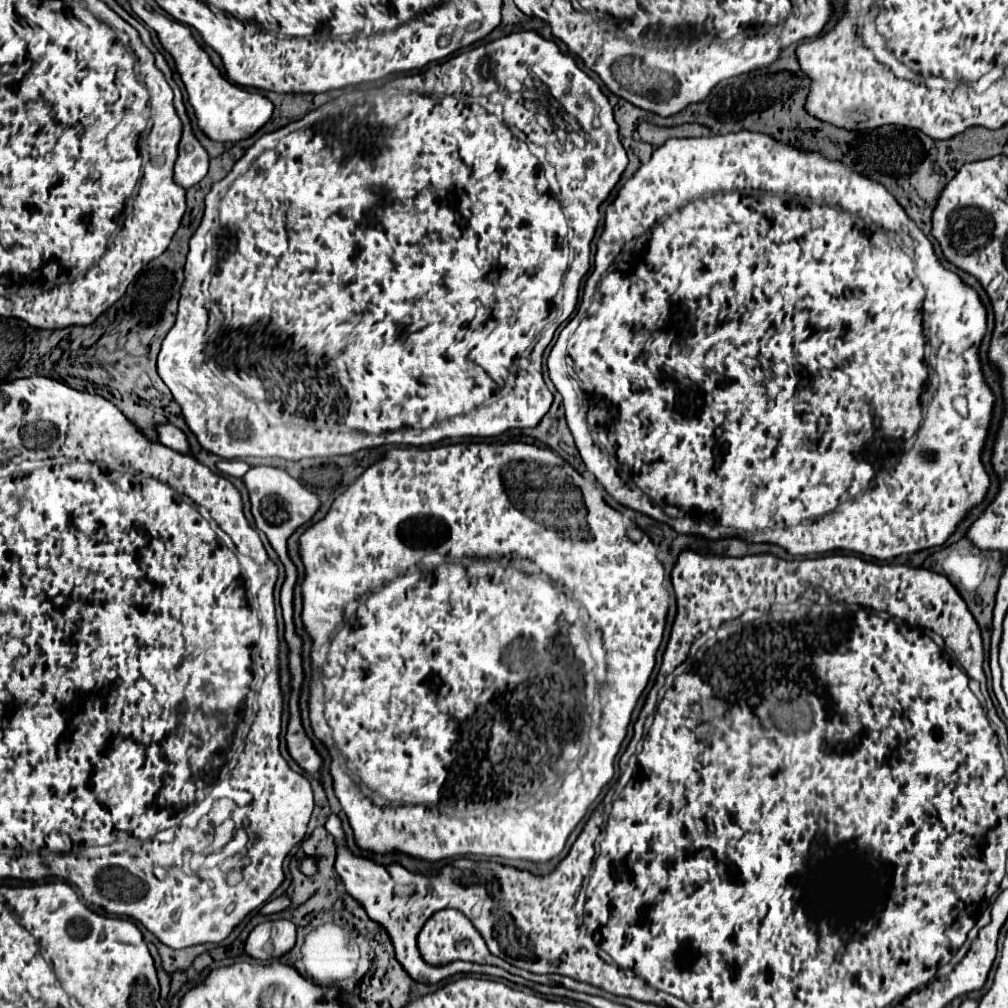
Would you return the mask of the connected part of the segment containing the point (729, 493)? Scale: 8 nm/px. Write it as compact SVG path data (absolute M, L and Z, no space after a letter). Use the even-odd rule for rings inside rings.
M742 130L738 134L726 134L726 136L682 138L682 140L680 138L672 138L664 146L656 148L652 158L650 158L650 162L642 164L640 170L630 180L624 182L624 186L620 188L616 200L606 208L604 232L598 238L594 270L592 270L590 278L586 280L584 298L582 298L580 308L576 310L574 318L562 328L562 332L560 332L552 352L548 356L548 374L550 374L550 380L554 382L556 390L562 394L568 428L570 428L574 440L576 440L576 446L580 450L580 456L582 456L586 468L596 476L596 480L604 486L604 490L616 502L620 502L620 504L624 504L624 506L628 506L632 510L638 510L642 514L648 514L650 518L672 526L676 532L702 534L702 536L706 536L710 540L718 540L718 538L726 538L726 536L740 536L740 538L750 540L750 542L772 542L772 544L778 544L778 546L786 548L793 557L813 557L832 552L832 550L848 550L848 552L858 552L858 554L872 556L872 558L878 558L878 560L888 560L888 558L894 558L894 556L900 556L900 554L912 554L912 552L918 552L918 550L924 550L924 548L942 546L946 542L946 538L954 532L956 524L966 516L966 512L972 506L976 506L976 504L980 504L984 500L984 494L986 494L986 490L990 486L988 472L984 470L984 464L980 460L980 454L982 454L982 448L984 448L984 440L986 440L986 430L990 426L992 406L994 406L994 394L990 392L990 388L986 386L986 382L982 378L980 360L978 360L978 344L980 344L980 340L984 336L984 330L986 330L986 308L980 302L978 294L972 288L964 286L962 280L954 272L942 268L936 262L936 256L934 256L930 240L924 236L924 233L918 228L916 223L907 216L900 204L892 198L892 194L888 194L884 190L884 186L880 186L880 184L876 184L876 182L872 182L872 180L868 180L868 178L864 178L860 174L854 174L846 166L840 166L840 162L838 164L836 162L828 162L828 160L820 158L820 154L800 154L800 150L792 150L792 146L780 146L776 140L768 138L766 134L756 134L756 132ZM864 218L868 218L866 222L872 222L874 226L866 224ZM776 220L780 224L784 224L786 228L778 228L776 230ZM926 367L935 367L940 382L938 382L938 390L934 392L930 404L926 408L922 408L920 394L924 394L924 382L928 380L928 368ZM954 396L964 396L968 400L968 416L960 416L952 408L952 398ZM590 402L598 402L598 406L606 404L607 415L603 423L588 424L586 412L588 412Z

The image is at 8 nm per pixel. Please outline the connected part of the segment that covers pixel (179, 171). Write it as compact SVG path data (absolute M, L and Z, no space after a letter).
M188 118L188 122L184 124L184 134L180 140L180 154L178 154L176 170L174 170L176 184L184 188L198 184L206 176L208 164L210 164L210 156L206 148L198 142L192 130L192 120Z

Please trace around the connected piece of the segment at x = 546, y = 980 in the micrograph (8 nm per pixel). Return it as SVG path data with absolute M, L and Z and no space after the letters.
M440 910L440 912L432 914L432 918L424 924L424 928L418 934L418 950L420 950L422 958L426 962L430 962L430 964L448 964L448 962L454 962L454 960L484 962L484 964L500 966L500 968L508 970L510 974L518 974L518 976L522 976L526 980L532 980L532 982L540 982L540 984L562 984L564 988L570 988L570 990L578 990L578 992L586 992L586 994L594 994L594 996L608 996L608 992L604 992L600 988L594 988L590 984L576 982L572 978L564 978L564 976L538 976L538 974L530 974L526 970L520 970L520 968L504 962L502 958L490 954L490 950L488 950L484 938L480 936L480 932L474 930L472 922L462 912L456 912L456 910Z

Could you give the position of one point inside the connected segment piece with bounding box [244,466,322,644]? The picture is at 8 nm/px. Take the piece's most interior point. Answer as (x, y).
(280, 504)

